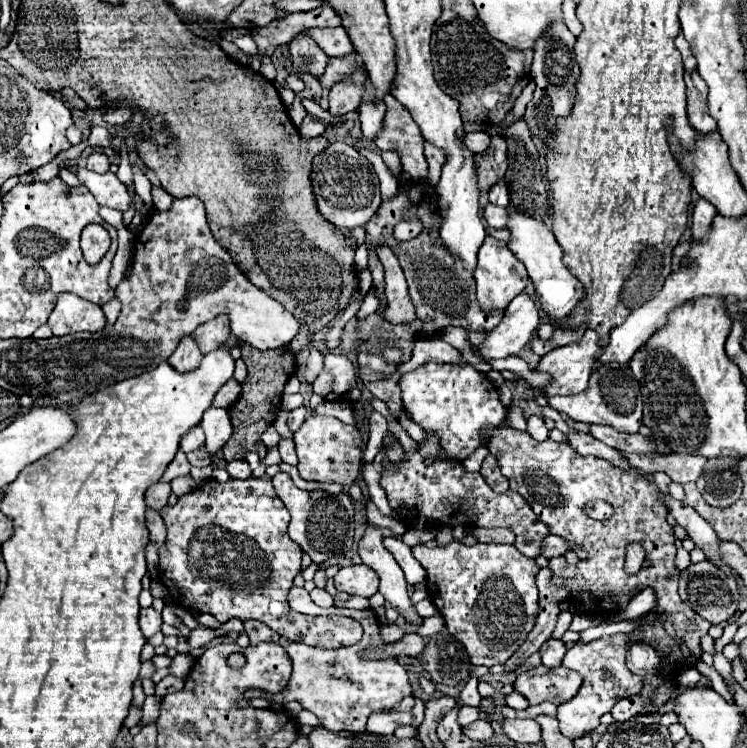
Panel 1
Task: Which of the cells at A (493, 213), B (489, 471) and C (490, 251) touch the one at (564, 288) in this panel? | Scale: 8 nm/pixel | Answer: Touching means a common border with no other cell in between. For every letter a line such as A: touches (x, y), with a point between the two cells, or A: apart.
A: touches (508, 218)
B: apart
C: touches (519, 260)

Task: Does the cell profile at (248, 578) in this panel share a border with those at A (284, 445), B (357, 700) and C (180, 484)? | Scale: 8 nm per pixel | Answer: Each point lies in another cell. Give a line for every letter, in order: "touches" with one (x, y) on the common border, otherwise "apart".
A: apart
B: touches (313, 615)
C: touches (188, 492)

